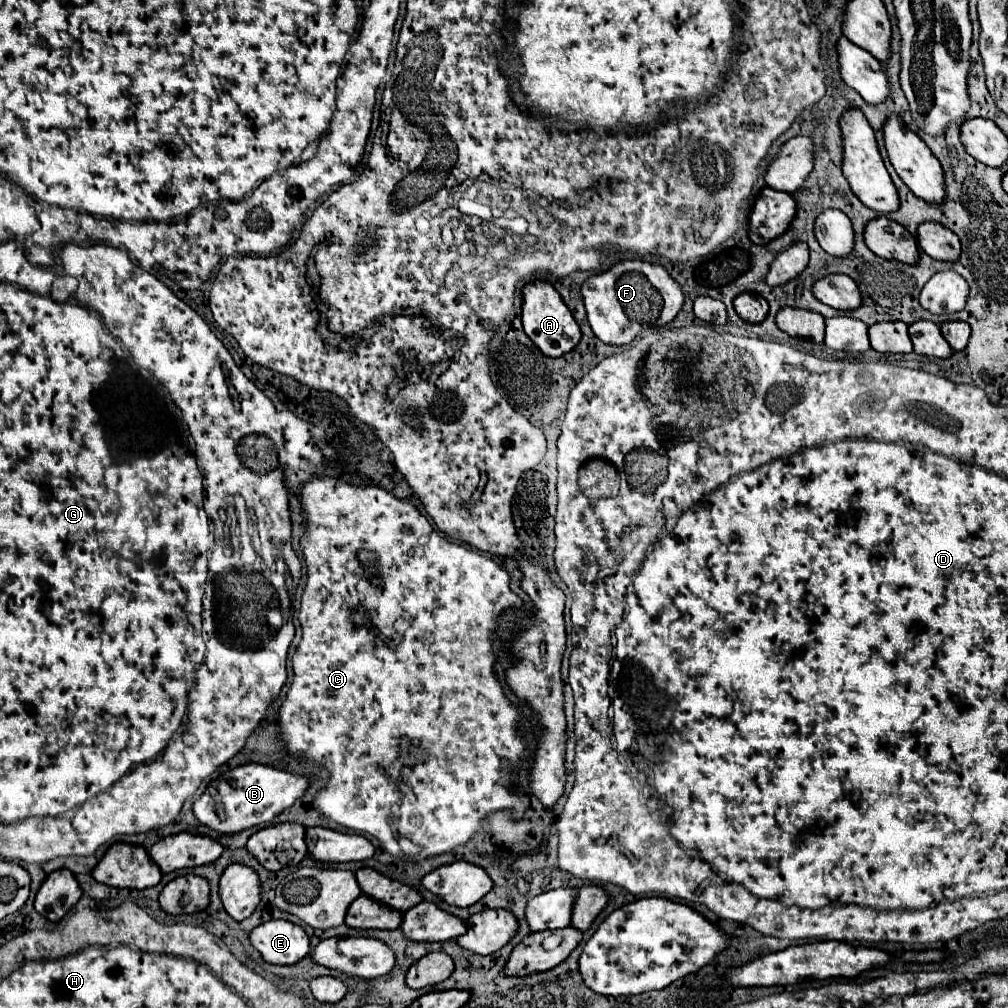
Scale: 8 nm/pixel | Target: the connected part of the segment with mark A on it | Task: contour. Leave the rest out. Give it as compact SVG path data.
M533 282L523 288L523 312L521 312L525 334L531 342L549 358L561 358L569 354L581 342L581 328L575 322L571 310L563 304L561 296L551 284Z

